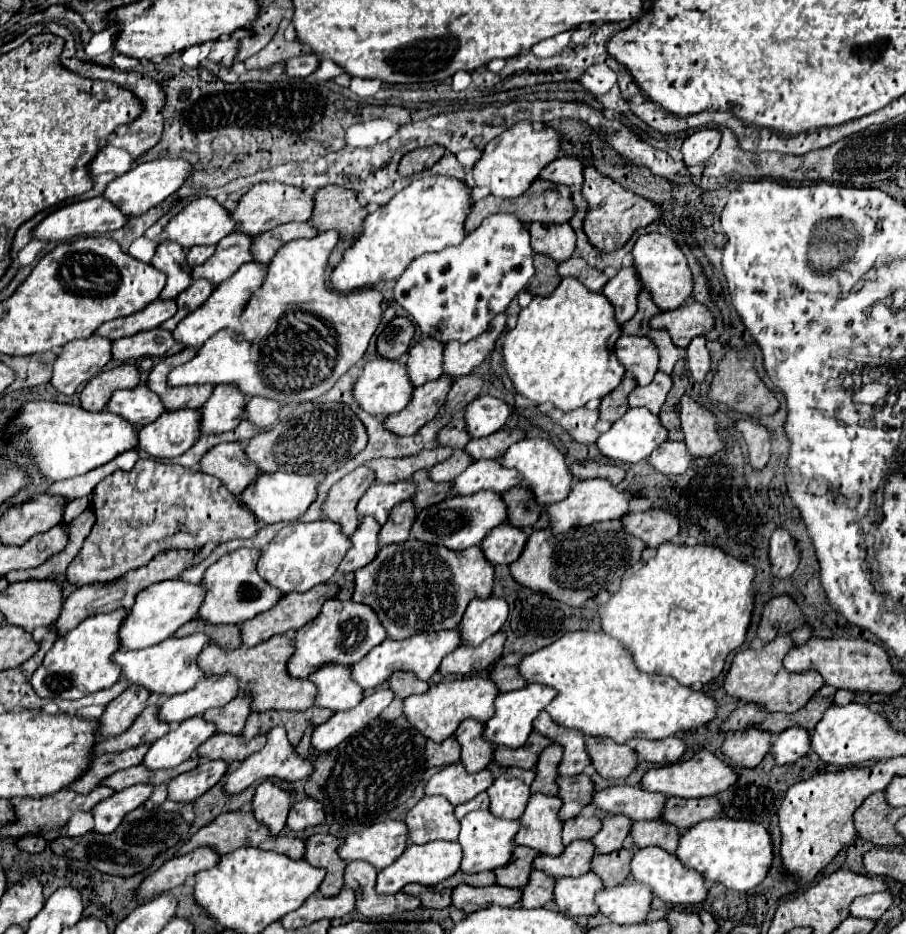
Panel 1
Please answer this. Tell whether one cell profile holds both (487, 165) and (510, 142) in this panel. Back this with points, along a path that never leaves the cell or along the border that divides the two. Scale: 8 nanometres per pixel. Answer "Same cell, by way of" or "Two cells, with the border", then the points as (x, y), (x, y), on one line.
Same cell, by way of (498, 153)

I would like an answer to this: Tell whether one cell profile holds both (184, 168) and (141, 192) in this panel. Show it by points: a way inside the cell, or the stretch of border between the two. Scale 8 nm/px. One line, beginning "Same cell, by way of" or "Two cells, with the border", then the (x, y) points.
Same cell, by way of (164, 182)

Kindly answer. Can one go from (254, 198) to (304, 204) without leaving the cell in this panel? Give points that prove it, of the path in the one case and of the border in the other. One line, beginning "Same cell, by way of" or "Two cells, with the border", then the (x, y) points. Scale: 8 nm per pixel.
Same cell, by way of (279, 206)

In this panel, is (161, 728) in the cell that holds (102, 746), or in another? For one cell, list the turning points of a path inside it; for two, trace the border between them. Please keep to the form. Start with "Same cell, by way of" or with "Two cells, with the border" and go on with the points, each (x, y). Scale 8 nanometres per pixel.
Same cell, by way of (135, 733)

